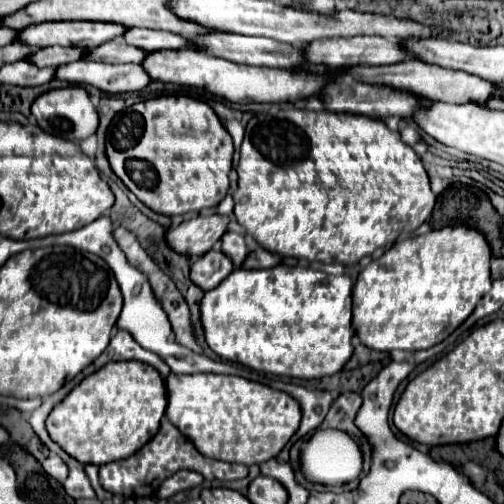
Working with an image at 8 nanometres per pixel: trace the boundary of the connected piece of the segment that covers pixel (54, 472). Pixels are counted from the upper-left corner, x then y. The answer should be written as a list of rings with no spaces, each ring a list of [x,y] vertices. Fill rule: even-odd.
[[[49,457],[43,461],[43,469],[53,477],[57,479],[59,483],[63,483],[67,479],[67,465],[61,461],[61,457]]]

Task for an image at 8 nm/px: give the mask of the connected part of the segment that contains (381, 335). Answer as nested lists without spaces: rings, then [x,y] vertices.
[[[443,227],[439,231],[429,231],[427,235],[421,237],[413,237],[413,239],[405,239],[401,243],[395,243],[389,251],[385,251],[379,259],[373,259],[357,277],[355,285],[353,285],[353,331],[355,335],[361,339],[361,343],[369,349],[375,351],[421,351],[421,349],[429,349],[437,343],[441,343],[443,339],[447,339],[471,313],[473,307],[479,303],[479,299],[489,291],[491,287],[491,271],[489,271],[489,259],[491,259],[491,249],[489,243],[485,241],[483,233],[479,233],[477,229],[471,227]]]

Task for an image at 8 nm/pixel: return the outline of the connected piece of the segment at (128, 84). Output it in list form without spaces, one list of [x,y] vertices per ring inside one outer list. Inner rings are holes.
[[[77,61],[55,69],[55,79],[73,85],[93,85],[105,93],[141,91],[151,81],[141,65],[109,65],[95,61]]]

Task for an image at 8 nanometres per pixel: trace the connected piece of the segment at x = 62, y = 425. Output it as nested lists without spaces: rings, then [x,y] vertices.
[[[107,363],[99,371],[85,377],[77,387],[73,387],[71,393],[53,407],[45,425],[49,437],[73,459],[77,459],[83,465],[87,463],[105,465],[111,461],[125,459],[133,455],[137,449],[141,449],[157,433],[159,421],[165,415],[163,413],[165,407],[167,407],[165,383],[161,375],[153,371],[153,367],[145,367],[145,363]]]

